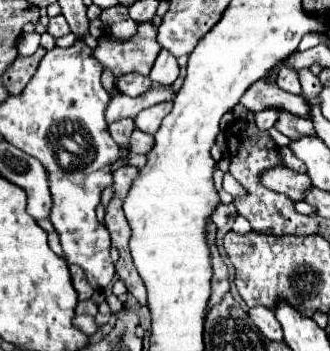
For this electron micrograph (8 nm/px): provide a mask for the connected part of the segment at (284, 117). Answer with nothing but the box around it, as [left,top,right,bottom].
[276,112,314,140]

